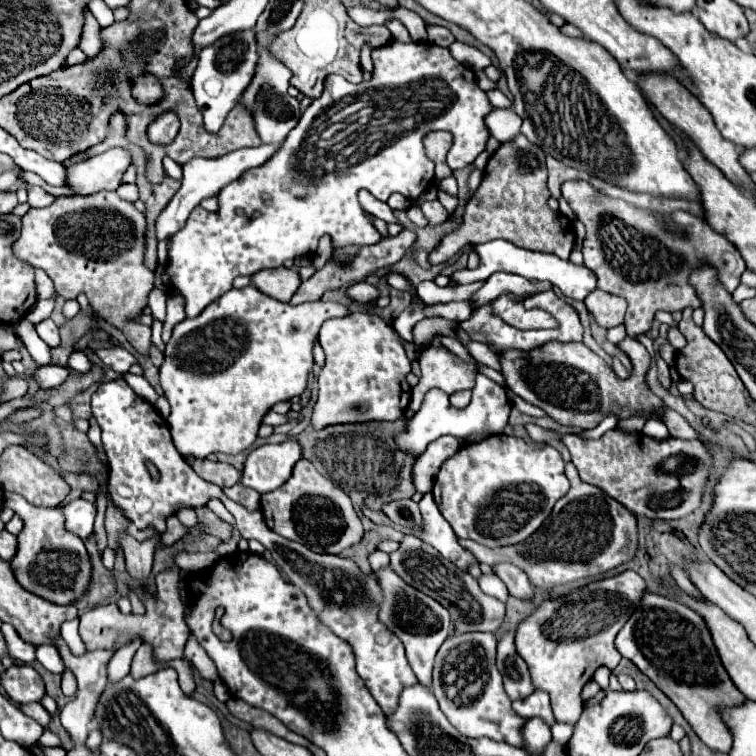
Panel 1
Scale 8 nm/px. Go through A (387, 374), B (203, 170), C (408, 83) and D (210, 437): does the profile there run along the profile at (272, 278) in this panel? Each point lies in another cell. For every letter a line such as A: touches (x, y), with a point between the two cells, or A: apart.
A: apart
B: apart
C: touches (267, 268)
D: touches (268, 294)

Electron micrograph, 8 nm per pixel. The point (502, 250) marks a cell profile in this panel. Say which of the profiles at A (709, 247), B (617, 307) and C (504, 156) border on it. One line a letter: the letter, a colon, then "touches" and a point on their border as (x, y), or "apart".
A: touches (593, 274)
B: touches (589, 293)
C: touches (521, 247)

